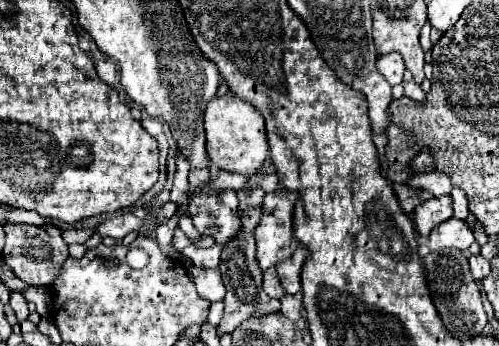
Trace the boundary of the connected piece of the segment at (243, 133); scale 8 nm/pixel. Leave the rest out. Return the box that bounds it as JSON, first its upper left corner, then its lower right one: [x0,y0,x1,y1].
[204,94,268,176]

